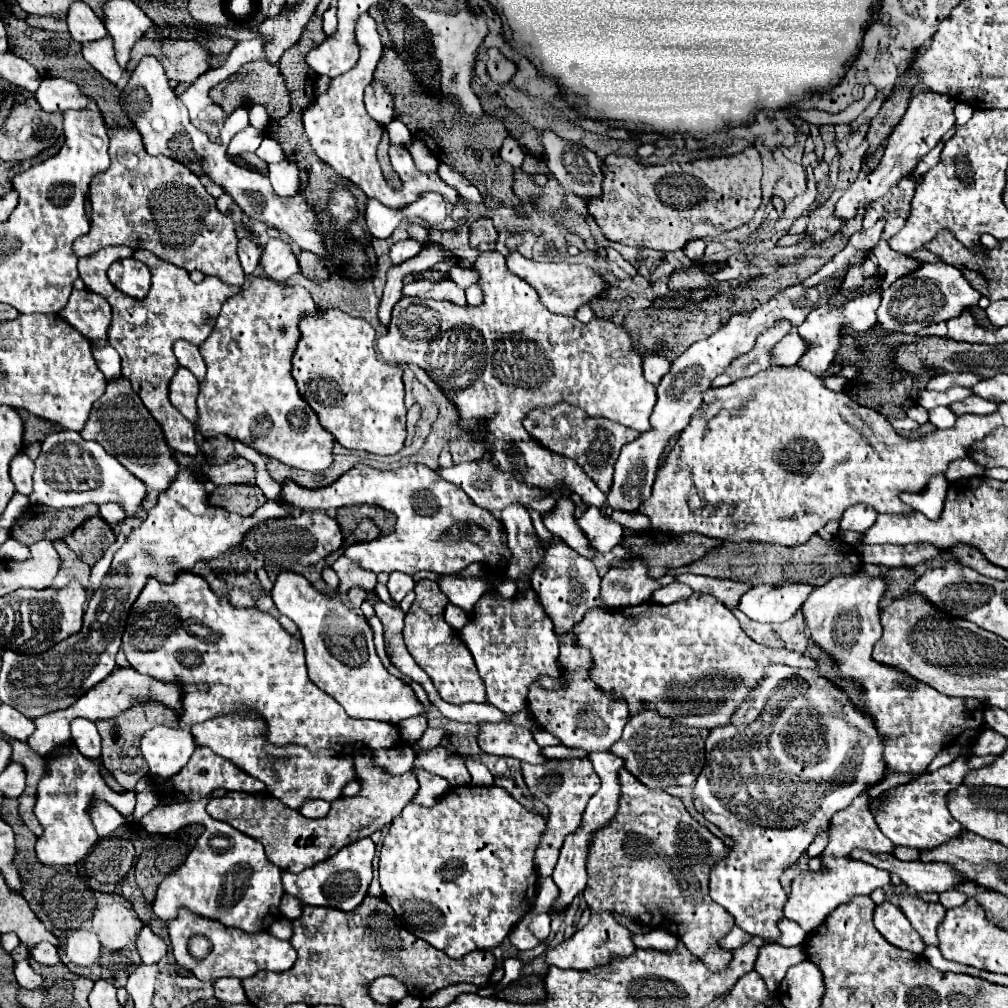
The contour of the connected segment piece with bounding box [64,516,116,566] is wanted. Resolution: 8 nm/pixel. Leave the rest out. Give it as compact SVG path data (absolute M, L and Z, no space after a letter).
M100 516L90 518L86 524L76 528L74 534L64 538L70 550L74 550L80 556L80 560L84 560L88 566L94 566L108 550L108 546L114 544L114 540L116 536L112 528Z

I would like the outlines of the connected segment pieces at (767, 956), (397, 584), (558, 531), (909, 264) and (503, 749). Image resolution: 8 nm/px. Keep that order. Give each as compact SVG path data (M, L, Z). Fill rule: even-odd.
M764 944L760 948L760 956L756 958L756 972L766 982L768 990L774 994L780 986L780 980L786 976L786 970L794 964L800 964L806 958L800 946L784 948L780 944Z
M392 572L386 586L388 586L390 596L392 596L396 602L400 602L400 600L414 588L414 580L412 580L412 576L408 576L408 574Z
M562 492L562 496L558 498L556 510L548 516L544 516L544 526L556 534L562 542L566 542L572 550L576 550L578 554L582 554L584 558L594 558L596 550L588 544L586 536L582 534L582 530L576 526L574 520L574 502L568 498L570 492Z
M880 240L880 244L873 248L872 254L876 257L878 268L884 270L884 274L886 274L884 276L884 286L896 282L900 276L906 276L920 266L920 262L890 250L886 240Z
M500 722L500 724L480 724L478 744L488 754L514 756L528 764L546 764L548 758L542 754L530 730Z

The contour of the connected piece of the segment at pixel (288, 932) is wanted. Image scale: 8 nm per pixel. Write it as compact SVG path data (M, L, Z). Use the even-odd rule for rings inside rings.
M278 918L272 922L272 926L268 928L268 932L280 940L290 940L292 936L292 928L290 928L290 920L288 918Z

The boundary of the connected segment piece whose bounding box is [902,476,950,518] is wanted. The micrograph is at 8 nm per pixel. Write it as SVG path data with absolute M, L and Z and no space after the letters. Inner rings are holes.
M936 476L930 480L928 488L922 494L904 494L902 500L914 510L922 512L926 518L938 518L944 510L944 496L948 492L948 484L950 482L944 476Z

